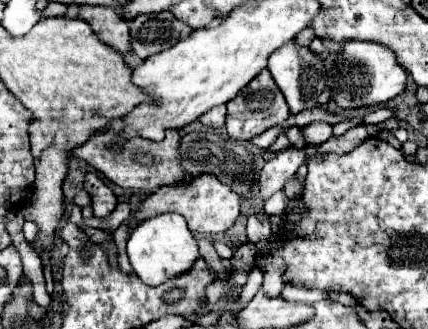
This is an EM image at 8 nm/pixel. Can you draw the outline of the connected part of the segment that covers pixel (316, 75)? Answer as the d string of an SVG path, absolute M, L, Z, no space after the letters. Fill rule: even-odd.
M290 40L268 58L268 70L276 86L282 90L292 114L298 114L306 108L314 108L318 104L318 96L326 88L324 60L316 52L312 52L308 46L300 46L296 40Z

